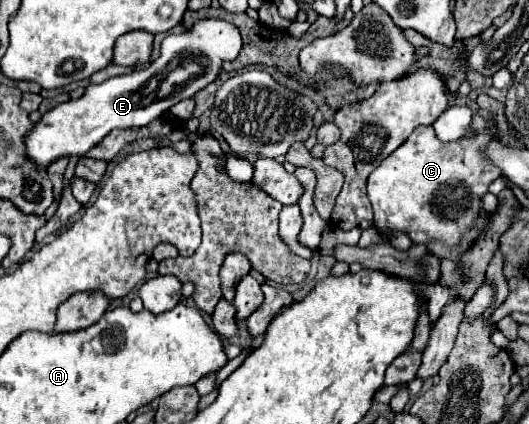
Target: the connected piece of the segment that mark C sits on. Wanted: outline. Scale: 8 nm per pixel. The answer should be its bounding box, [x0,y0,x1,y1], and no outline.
[368,115,500,247]

